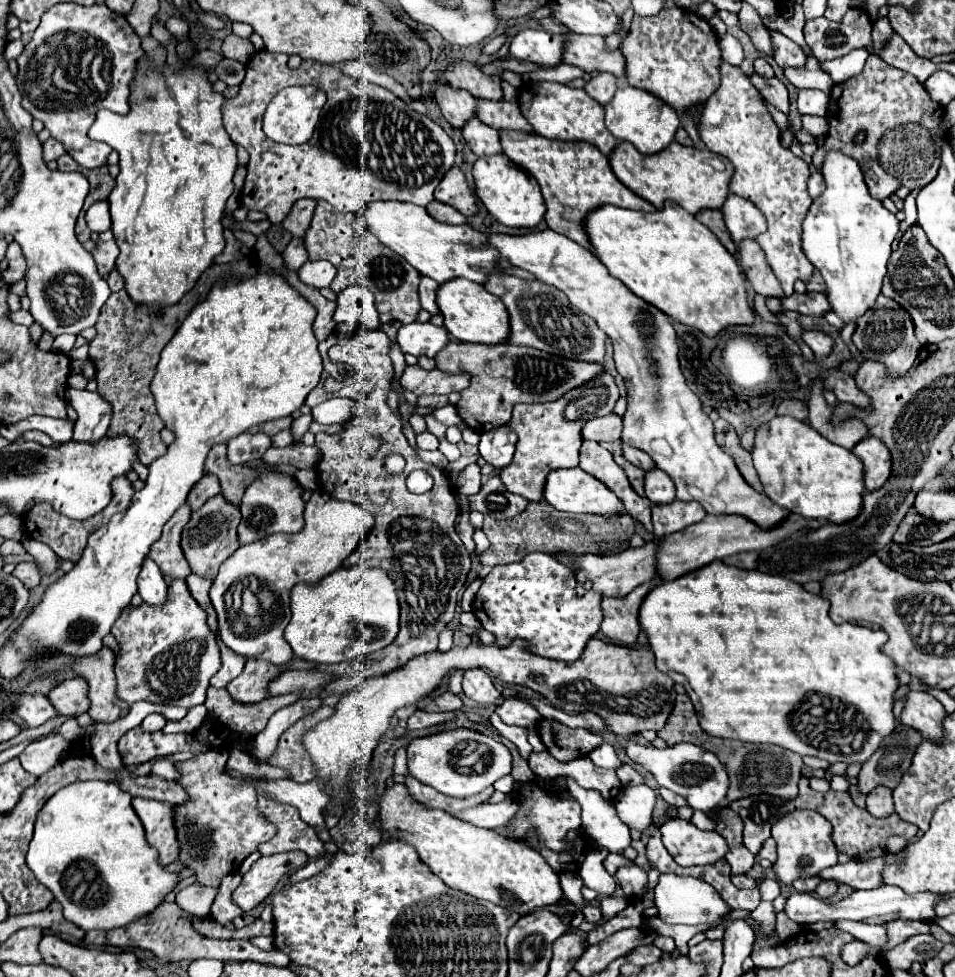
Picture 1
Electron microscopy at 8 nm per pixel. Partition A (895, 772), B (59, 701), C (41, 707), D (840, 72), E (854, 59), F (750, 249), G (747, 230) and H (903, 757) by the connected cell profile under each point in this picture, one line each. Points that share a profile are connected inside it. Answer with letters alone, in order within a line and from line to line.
A H
B
C
D E
F
G

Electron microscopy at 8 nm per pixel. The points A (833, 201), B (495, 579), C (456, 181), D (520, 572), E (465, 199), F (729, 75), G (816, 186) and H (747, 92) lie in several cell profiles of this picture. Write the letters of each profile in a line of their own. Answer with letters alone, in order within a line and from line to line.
A
B D
C E
F H
G

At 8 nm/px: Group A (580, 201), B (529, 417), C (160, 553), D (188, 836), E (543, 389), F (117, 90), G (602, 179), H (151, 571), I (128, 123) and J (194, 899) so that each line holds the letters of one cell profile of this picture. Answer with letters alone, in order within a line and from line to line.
A G
B
C
D
E
F
H
I
J

